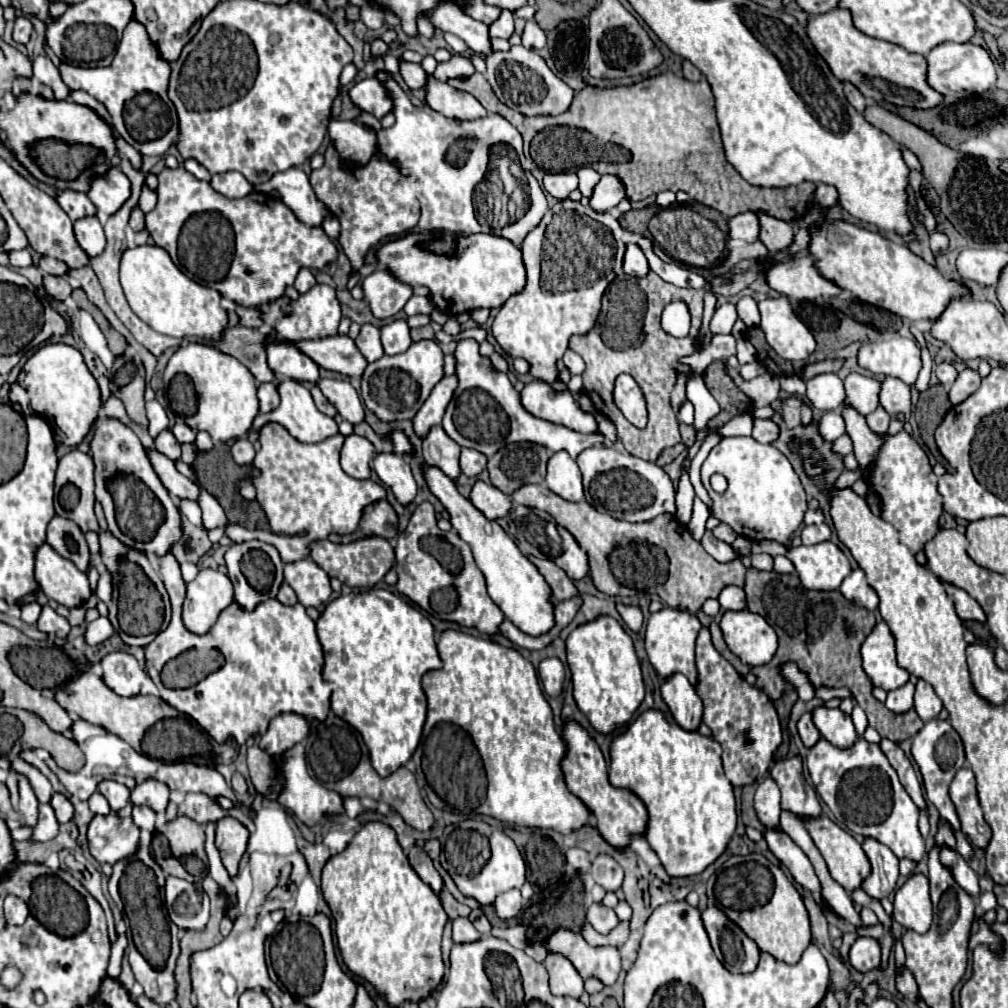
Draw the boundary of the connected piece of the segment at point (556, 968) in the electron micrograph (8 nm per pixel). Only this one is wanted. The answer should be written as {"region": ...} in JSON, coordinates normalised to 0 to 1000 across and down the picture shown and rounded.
{"region":[[[544,947],[540,959],[546,967],[546,981],[550,987],[563,987],[573,991],[579,985],[579,973],[562,949]]]}

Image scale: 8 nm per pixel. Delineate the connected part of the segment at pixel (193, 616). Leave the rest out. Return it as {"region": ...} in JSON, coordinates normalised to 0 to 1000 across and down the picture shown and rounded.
{"region":[[[200,564],[192,576],[185,582],[185,594],[183,594],[183,606],[181,614],[183,620],[190,628],[204,628],[216,614],[216,610],[230,600],[232,588],[230,588],[230,576],[226,570],[212,566],[212,564]]]}

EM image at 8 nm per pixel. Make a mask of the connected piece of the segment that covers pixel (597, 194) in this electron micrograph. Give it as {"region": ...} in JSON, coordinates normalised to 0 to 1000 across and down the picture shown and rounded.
{"region":[[[597,174],[585,195],[585,205],[593,211],[607,211],[619,195],[617,180],[609,174]]]}

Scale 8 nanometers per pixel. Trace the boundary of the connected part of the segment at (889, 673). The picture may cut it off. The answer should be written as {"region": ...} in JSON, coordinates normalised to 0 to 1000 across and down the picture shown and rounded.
{"region":[[[877,616],[869,618],[865,628],[855,638],[855,658],[863,676],[877,686],[895,682],[903,672],[903,668],[889,658],[887,632]]]}

